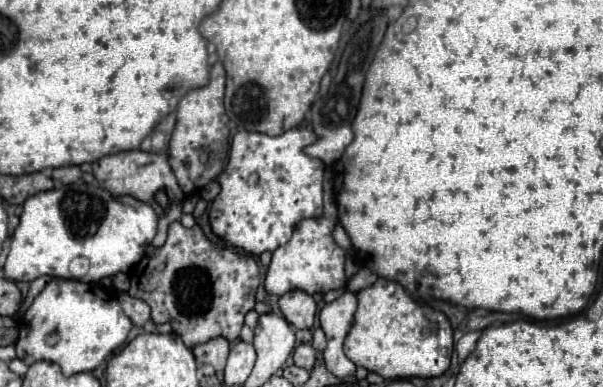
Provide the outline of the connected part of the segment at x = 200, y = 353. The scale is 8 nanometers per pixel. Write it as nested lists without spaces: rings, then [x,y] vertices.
[[[213,338],[205,344],[197,344],[193,348],[197,362],[211,364],[215,370],[223,370],[229,356],[229,342],[225,338]]]

